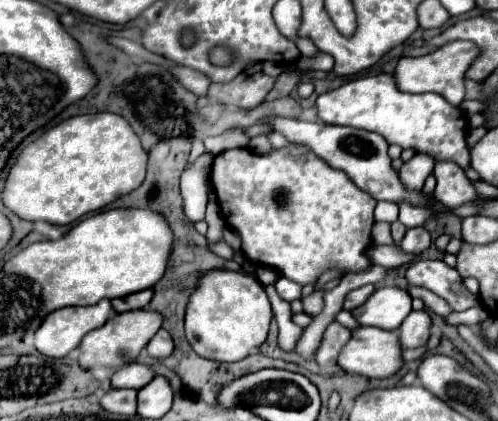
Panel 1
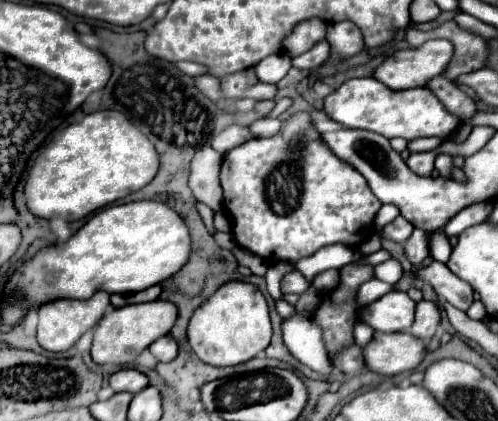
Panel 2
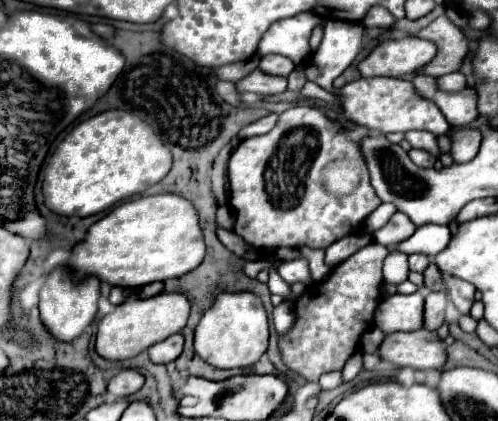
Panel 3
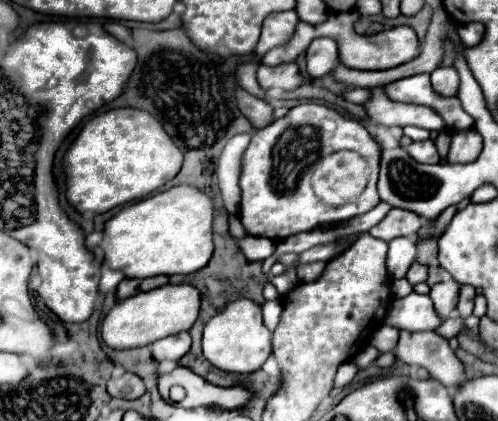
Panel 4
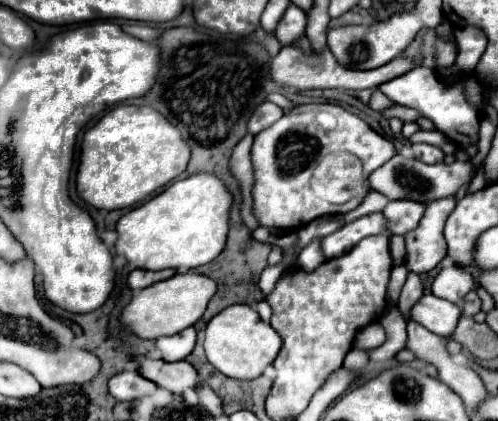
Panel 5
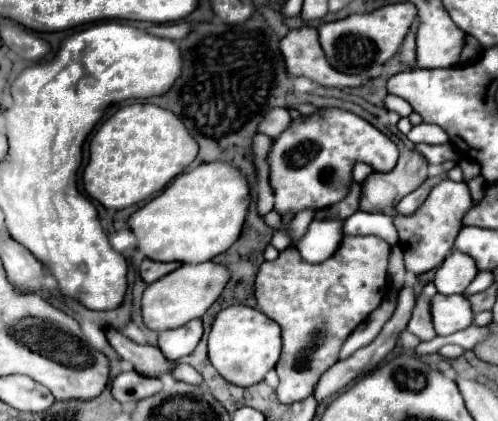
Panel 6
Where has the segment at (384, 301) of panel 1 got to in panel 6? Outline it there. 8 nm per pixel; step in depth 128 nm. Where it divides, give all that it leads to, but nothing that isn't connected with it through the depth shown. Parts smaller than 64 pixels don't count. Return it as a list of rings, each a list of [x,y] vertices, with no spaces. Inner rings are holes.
[[[436,294],[430,300],[430,304],[432,304],[434,328],[440,336],[448,336],[458,330],[464,330],[464,328],[472,326],[472,322],[474,322],[472,306],[468,304],[468,298],[464,298],[462,294],[460,296]]]

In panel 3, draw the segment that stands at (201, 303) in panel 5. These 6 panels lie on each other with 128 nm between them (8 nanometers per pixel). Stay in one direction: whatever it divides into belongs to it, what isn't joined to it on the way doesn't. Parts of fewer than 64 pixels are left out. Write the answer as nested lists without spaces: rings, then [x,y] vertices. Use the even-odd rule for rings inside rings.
[[[162,292],[152,298],[126,300],[124,304],[118,304],[112,314],[100,320],[96,332],[96,352],[106,360],[132,358],[148,350],[152,344],[162,342],[164,338],[176,332],[182,332],[184,324],[188,322],[188,316],[190,316],[190,302],[184,294],[178,292]]]

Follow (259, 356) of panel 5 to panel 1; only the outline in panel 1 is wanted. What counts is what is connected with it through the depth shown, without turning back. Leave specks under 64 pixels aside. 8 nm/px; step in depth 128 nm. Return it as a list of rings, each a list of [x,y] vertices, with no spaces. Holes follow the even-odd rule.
[[[216,270],[200,278],[198,288],[186,308],[184,328],[186,338],[198,356],[214,362],[238,362],[266,342],[270,320],[270,300],[254,276]]]

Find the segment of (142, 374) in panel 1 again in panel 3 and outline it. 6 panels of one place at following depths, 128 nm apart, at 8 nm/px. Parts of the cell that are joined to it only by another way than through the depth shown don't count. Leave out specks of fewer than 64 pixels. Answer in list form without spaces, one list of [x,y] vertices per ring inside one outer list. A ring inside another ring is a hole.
[[[122,370],[108,382],[108,392],[116,398],[126,398],[130,394],[136,394],[144,386],[144,376],[136,370]]]

